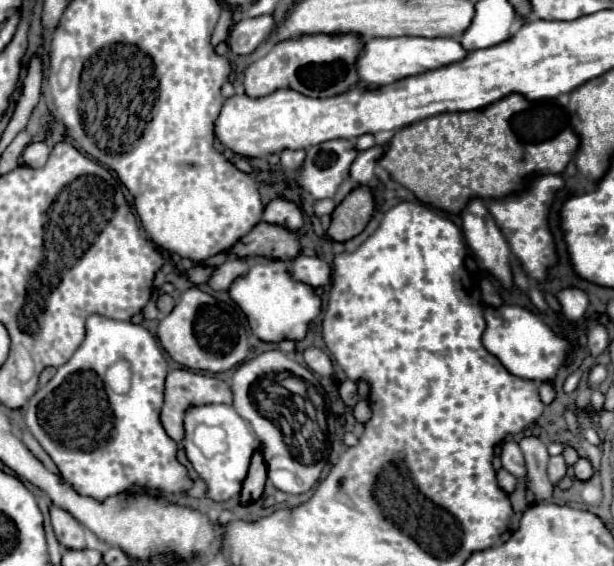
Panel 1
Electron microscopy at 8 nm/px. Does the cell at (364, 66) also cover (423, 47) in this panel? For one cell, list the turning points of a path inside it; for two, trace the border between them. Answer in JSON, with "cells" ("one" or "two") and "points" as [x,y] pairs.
{"cells":"one","points":[[410,49]]}

